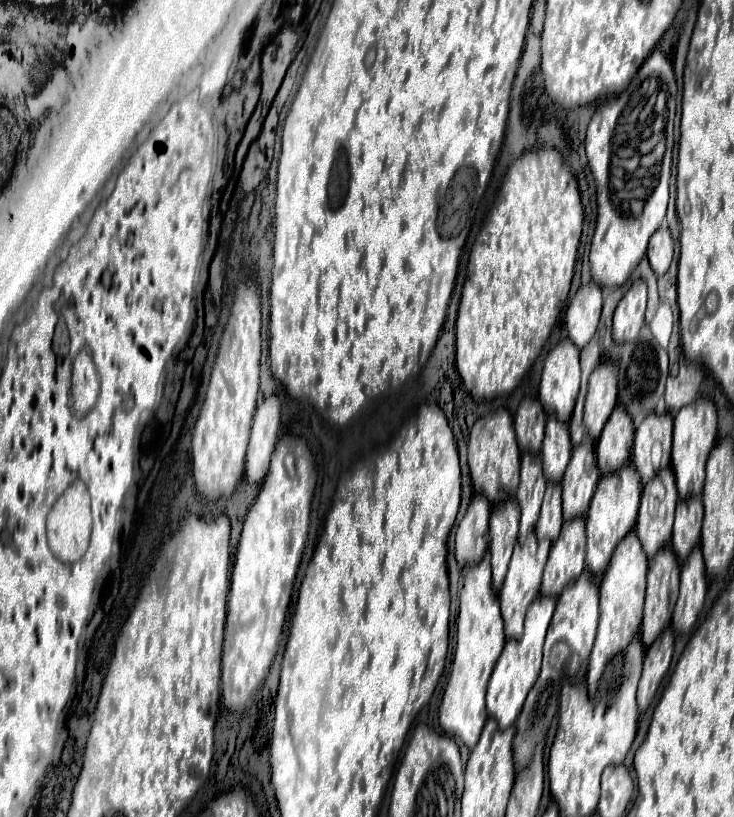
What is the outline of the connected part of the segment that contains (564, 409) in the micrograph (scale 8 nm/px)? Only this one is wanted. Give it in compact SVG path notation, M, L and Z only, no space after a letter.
M564 339L560 345L556 345L546 361L544 361L544 371L542 371L542 381L540 381L540 401L544 405L544 411L548 415L554 415L558 421L568 423L574 411L574 403L580 391L580 349L572 347L570 339Z

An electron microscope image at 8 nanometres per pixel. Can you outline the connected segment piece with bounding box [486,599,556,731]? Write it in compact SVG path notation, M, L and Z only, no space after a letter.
M536 599L526 615L524 637L516 641L516 663L496 663L494 667L486 693L486 709L488 709L488 717L494 717L498 721L500 731L504 731L516 721L516 715L520 713L520 707L524 705L528 691L536 683L536 675L540 673L540 661L542 661L542 645L554 607L556 607L556 599Z

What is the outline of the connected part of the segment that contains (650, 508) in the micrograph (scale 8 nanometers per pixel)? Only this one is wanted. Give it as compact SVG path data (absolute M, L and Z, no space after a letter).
M670 467L660 469L642 491L642 503L636 523L636 535L648 559L652 559L660 549L670 545L676 501L678 491L674 471Z

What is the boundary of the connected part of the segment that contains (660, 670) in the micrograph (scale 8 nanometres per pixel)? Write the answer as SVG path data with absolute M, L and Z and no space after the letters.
M668 627L656 639L656 643L652 643L652 647L646 651L644 671L642 671L642 679L638 685L638 711L640 713L646 713L652 699L656 697L656 693L662 685L662 679L666 677L666 673L670 669L672 651L674 651L674 633Z

